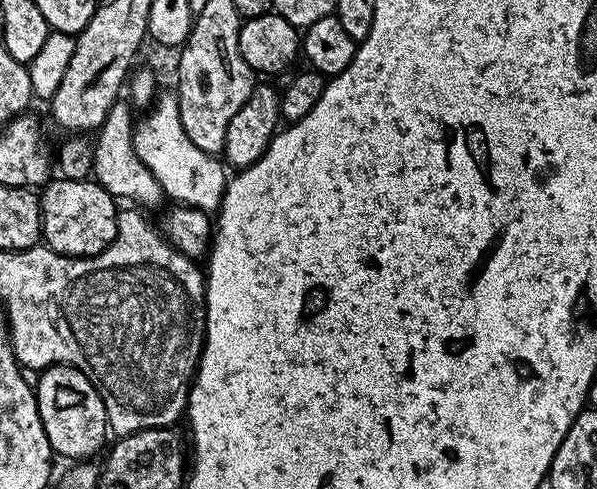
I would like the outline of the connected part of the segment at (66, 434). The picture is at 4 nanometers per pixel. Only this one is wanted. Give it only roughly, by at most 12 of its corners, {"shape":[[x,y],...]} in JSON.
{"shape":[[75,367],[34,388],[52,452],[87,461],[108,442],[107,410]]}

